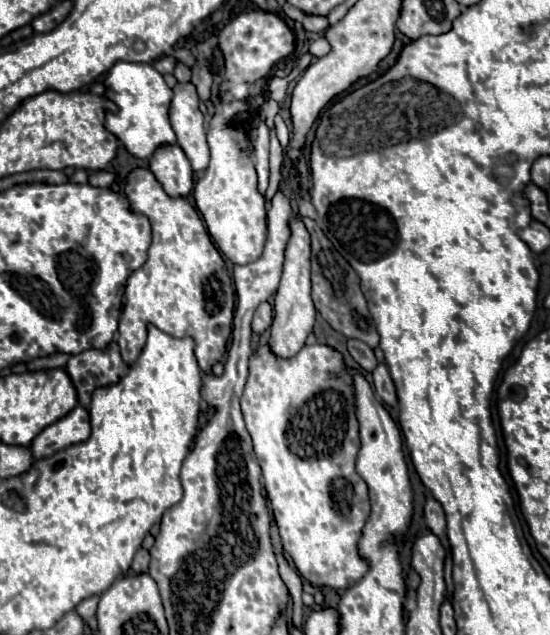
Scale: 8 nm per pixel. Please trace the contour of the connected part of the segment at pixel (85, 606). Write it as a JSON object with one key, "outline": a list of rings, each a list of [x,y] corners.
{"outline":[[[97,595],[95,597],[89,597],[87,601],[81,601],[75,611],[79,613],[81,619],[91,619],[91,617],[95,617],[95,605],[97,605],[97,601],[99,601]]]}

